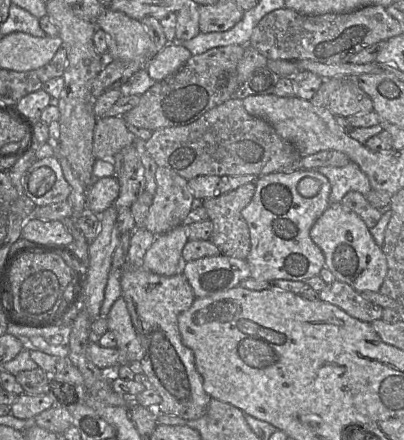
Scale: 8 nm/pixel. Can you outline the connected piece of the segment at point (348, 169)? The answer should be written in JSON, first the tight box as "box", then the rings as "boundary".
{"box":[316,161,372,204],"boundary":[[[350,161],[344,167],[319,167],[316,170],[330,182],[330,204],[341,203],[348,192],[356,191],[365,196],[372,189],[368,177],[354,162]]]}

